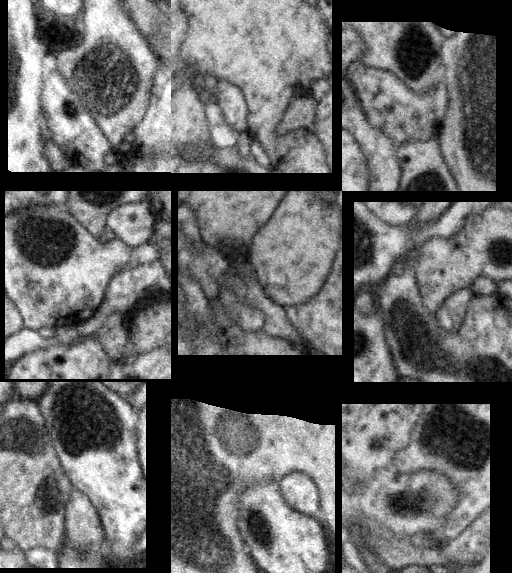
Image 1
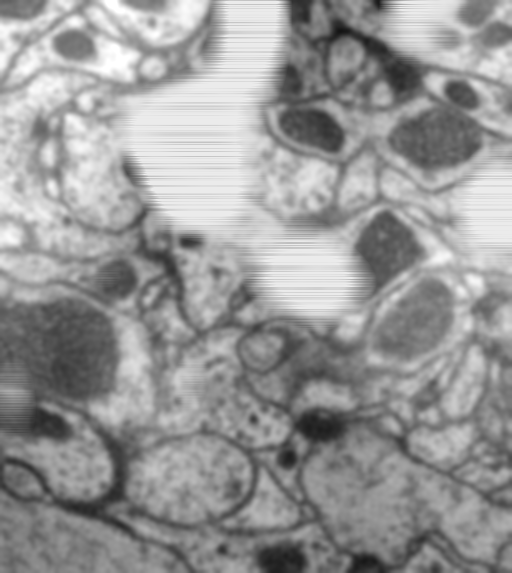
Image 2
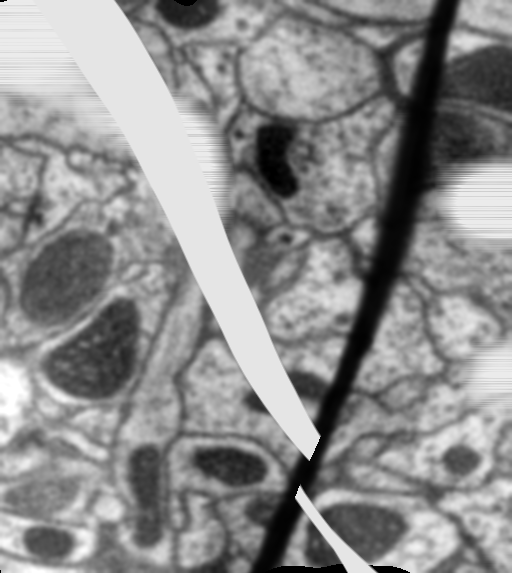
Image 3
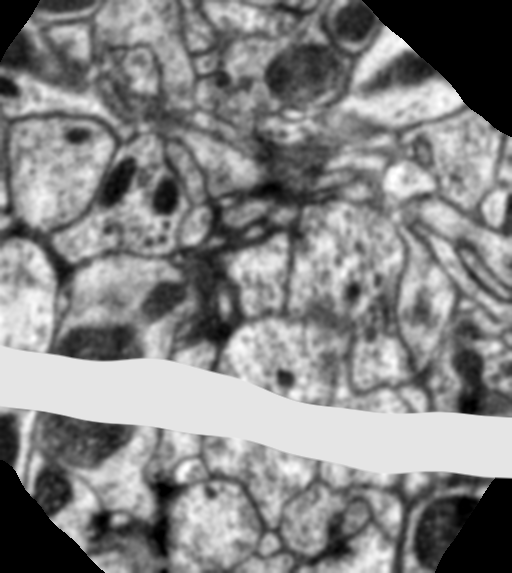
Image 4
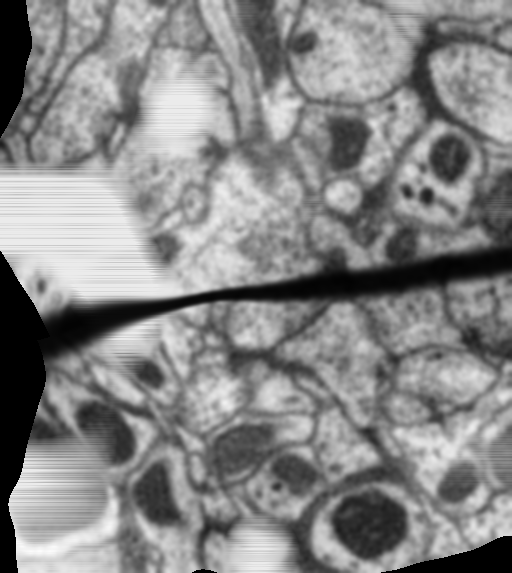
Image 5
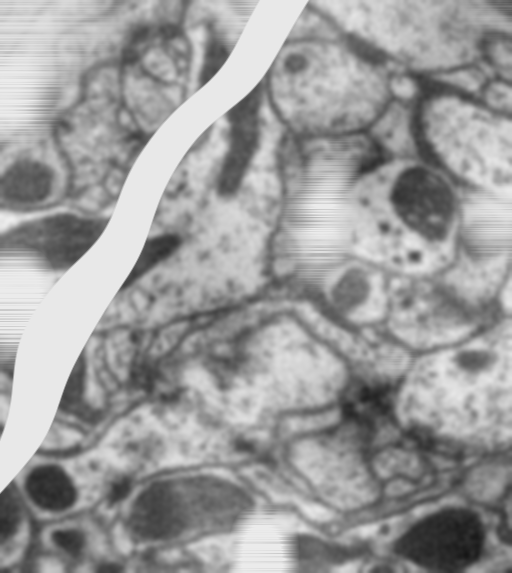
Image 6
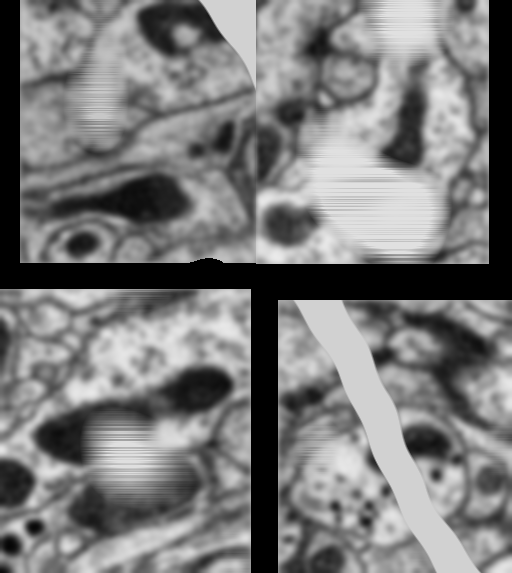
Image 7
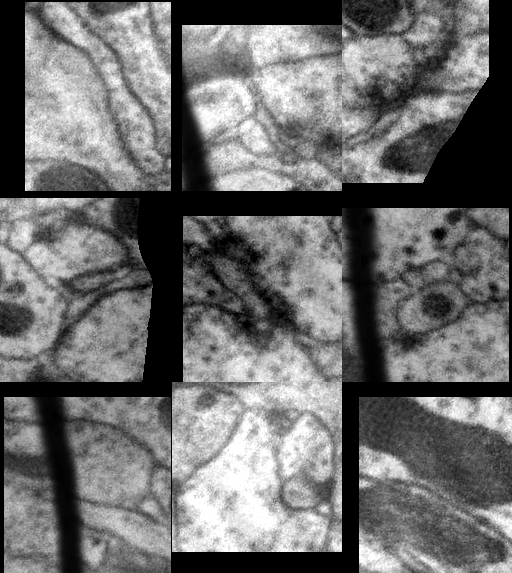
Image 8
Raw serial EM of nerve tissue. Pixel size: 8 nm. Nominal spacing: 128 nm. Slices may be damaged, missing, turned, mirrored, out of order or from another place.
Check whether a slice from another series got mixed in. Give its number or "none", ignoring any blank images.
none

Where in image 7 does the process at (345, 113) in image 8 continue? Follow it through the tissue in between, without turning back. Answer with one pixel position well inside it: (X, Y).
(46, 321)

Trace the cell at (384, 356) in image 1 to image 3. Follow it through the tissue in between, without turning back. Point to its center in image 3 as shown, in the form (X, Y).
(330, 558)

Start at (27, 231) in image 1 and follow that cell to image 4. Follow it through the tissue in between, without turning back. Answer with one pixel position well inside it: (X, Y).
(258, 277)

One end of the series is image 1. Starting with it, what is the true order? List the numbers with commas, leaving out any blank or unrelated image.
1, 2, 3, 4, 5, 6, 7, 8

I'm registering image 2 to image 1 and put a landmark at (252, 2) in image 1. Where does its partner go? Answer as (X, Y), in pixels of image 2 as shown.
(329, 461)

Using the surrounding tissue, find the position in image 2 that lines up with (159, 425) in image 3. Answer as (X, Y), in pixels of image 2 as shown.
(353, 178)

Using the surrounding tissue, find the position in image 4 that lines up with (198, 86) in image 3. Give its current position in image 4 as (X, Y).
(129, 84)

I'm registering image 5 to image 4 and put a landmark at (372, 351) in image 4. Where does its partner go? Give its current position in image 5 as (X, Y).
(309, 356)

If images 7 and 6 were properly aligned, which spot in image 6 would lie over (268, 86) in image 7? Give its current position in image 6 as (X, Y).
(62, 105)

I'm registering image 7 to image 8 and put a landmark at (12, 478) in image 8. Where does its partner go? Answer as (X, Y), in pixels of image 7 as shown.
(195, 160)

